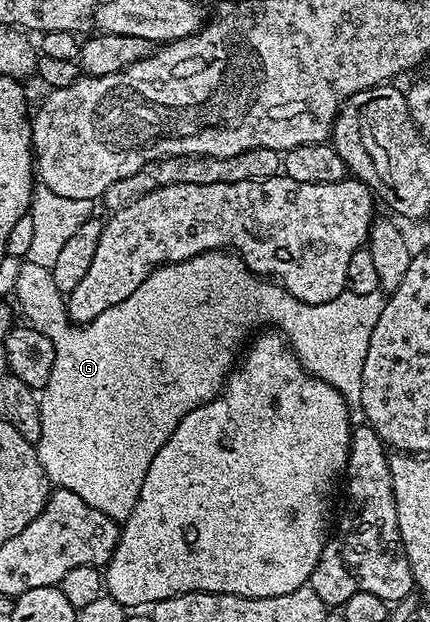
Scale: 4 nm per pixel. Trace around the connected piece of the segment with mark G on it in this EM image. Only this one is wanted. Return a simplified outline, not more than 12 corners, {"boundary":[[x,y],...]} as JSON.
{"boundary":[[208,250],[64,335],[34,443],[123,524],[257,328],[362,411],[385,295]]}

